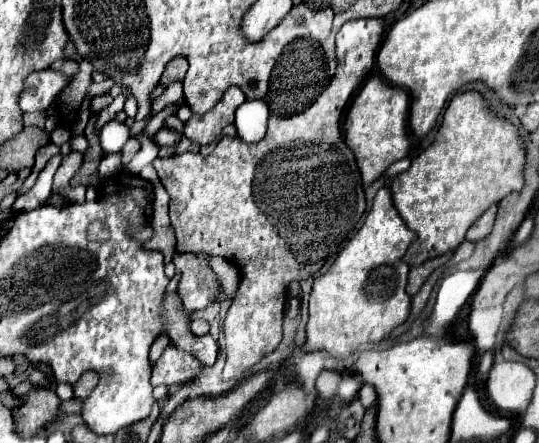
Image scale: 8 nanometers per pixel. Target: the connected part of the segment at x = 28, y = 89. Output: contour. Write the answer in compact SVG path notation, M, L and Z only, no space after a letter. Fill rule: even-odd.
M40 70L32 72L24 82L24 92L20 96L22 112L38 112L48 110L50 104L58 98L58 94L66 88L68 76L60 70Z

